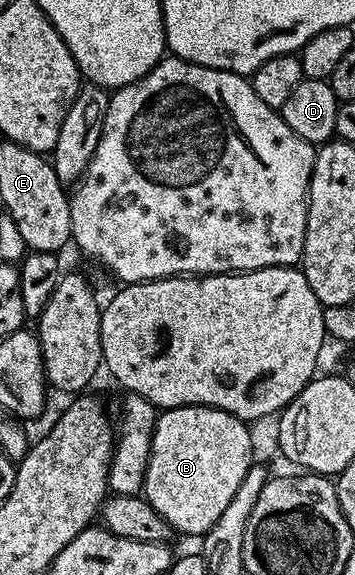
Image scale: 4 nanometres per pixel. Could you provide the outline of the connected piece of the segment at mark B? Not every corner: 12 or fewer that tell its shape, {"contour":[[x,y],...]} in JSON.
{"contour":[[168,408],[144,498],[201,538],[252,463],[247,421]]}

